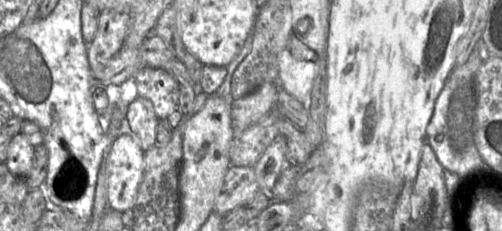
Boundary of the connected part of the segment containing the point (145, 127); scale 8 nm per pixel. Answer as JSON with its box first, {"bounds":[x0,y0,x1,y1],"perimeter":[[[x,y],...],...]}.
{"bounds":[126,96,159,152],"perimeter":[[[137,96],[126,113],[127,131],[137,140],[145,152],[156,144],[159,119],[150,100]]]}

